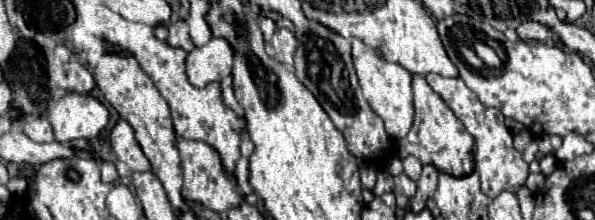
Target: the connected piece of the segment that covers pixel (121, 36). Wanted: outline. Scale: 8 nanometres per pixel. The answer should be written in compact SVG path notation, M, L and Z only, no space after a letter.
M122 20L122 26L118 26L114 40L116 44L124 46L136 56L140 68L152 78L162 98L168 102L172 110L172 122L174 122L176 136L210 144L220 154L224 170L234 174L236 162L240 158L240 140L242 140L242 132L246 130L246 120L236 116L234 110L230 110L228 106L224 106L220 98L220 84L212 82L204 88L192 86L186 76L186 52L170 46L164 40L158 40L150 26Z

